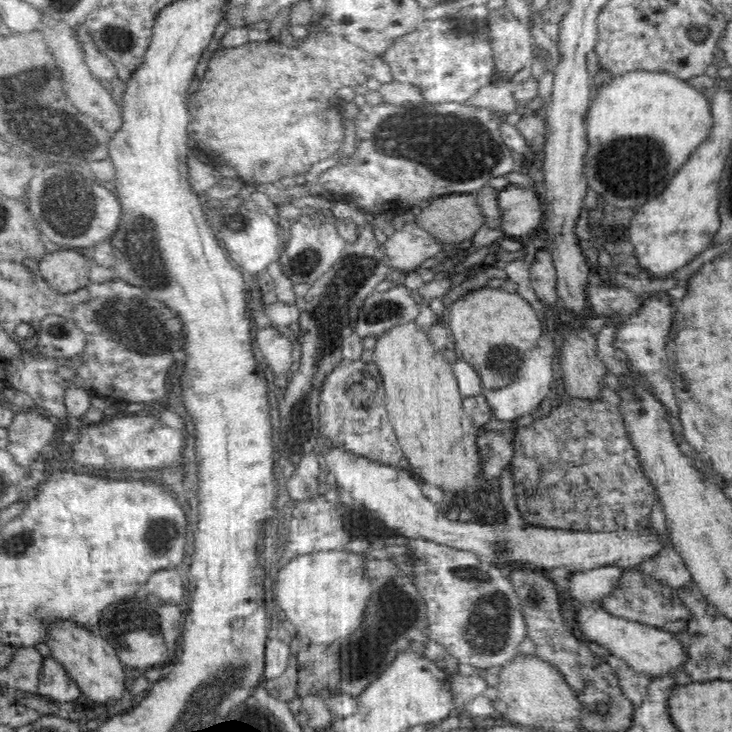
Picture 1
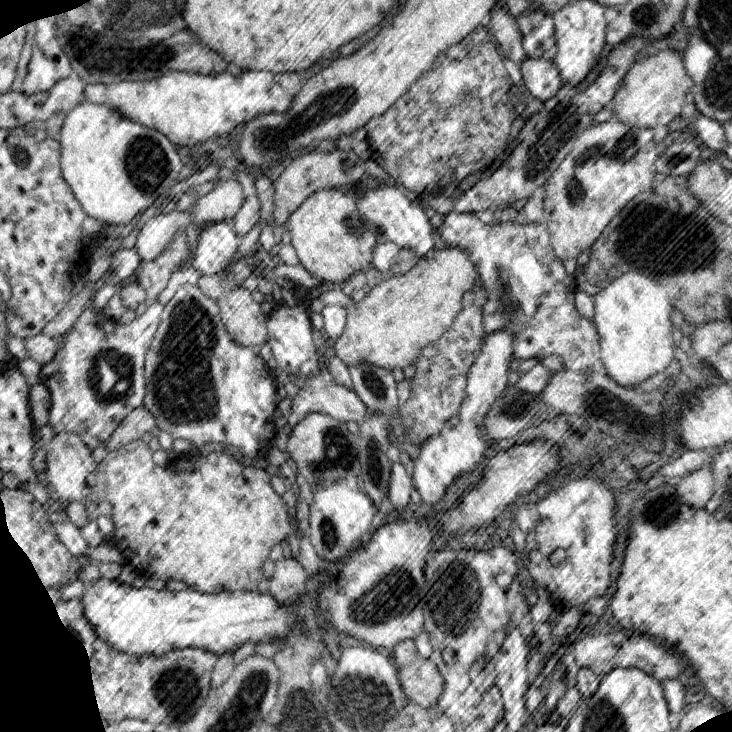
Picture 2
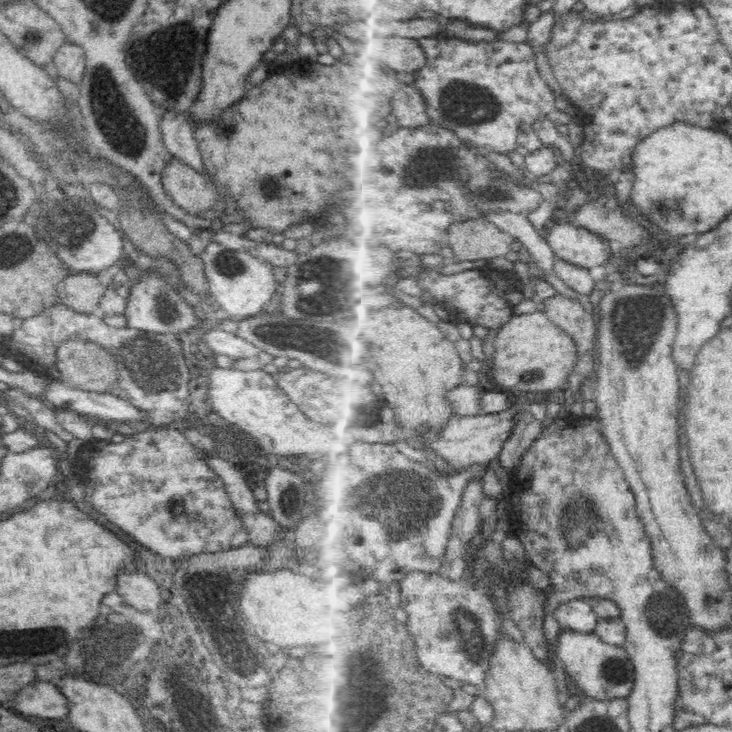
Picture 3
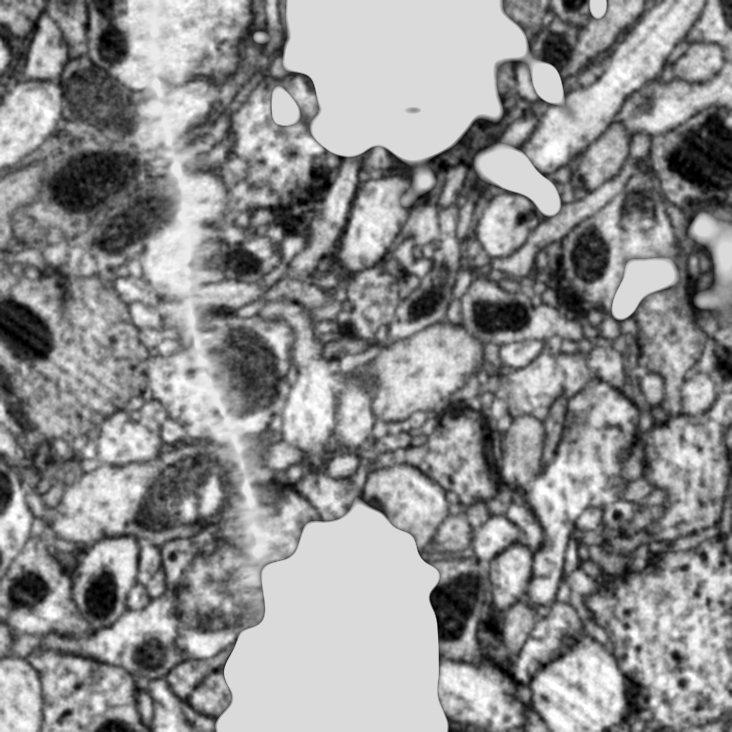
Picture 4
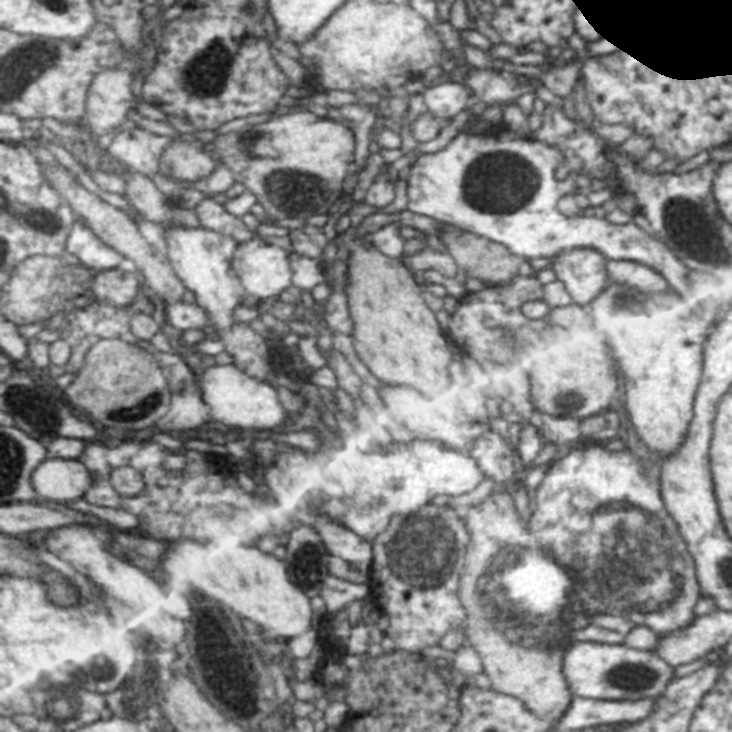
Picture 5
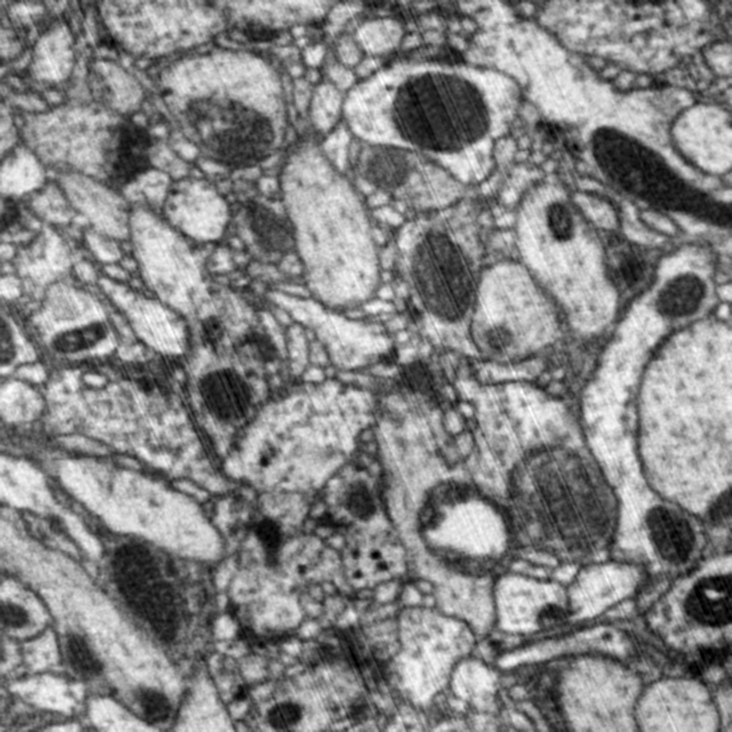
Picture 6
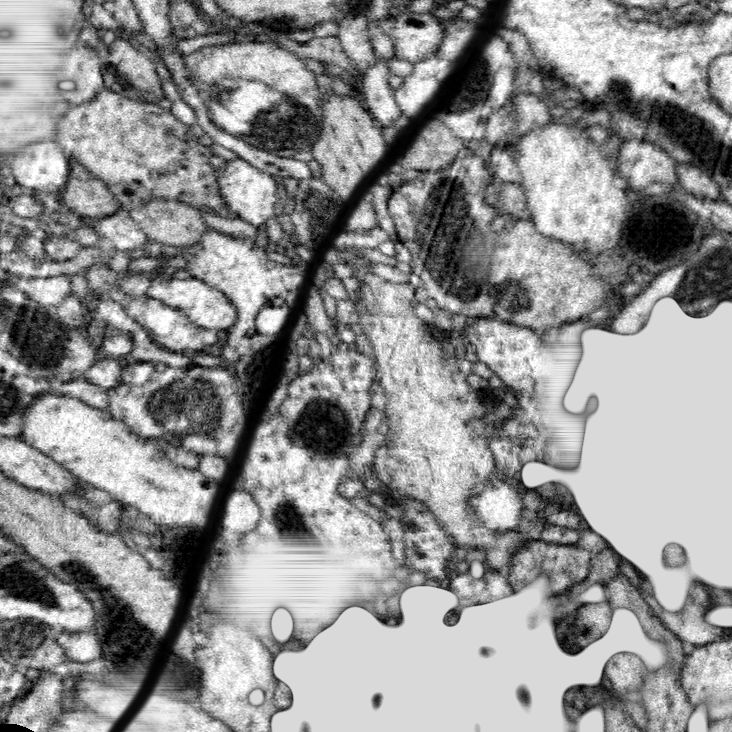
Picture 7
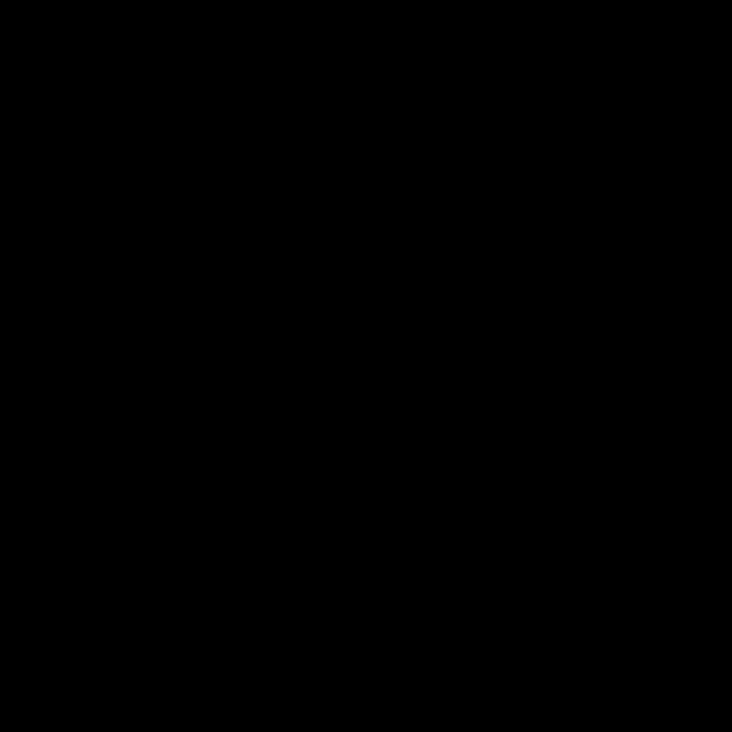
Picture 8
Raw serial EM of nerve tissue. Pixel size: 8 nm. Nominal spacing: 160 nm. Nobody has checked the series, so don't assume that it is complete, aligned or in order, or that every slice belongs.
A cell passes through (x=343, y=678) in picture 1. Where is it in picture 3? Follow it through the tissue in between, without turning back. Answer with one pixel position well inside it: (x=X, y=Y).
(x=358, y=688)

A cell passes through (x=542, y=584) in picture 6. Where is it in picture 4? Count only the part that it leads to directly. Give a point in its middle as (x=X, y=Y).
(x=98, y=590)

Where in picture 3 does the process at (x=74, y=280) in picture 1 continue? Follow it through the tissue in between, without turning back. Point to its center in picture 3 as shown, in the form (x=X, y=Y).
(x=83, y=293)

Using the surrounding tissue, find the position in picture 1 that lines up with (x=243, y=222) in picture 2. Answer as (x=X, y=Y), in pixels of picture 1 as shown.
(x=542, y=244)

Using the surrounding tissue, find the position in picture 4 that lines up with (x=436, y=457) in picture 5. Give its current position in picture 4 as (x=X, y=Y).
(x=328, y=380)

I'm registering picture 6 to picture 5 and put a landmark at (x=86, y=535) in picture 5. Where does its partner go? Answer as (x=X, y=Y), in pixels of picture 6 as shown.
(x=28, y=469)

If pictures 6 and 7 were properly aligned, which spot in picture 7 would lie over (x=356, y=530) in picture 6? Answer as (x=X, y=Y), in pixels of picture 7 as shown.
(x=387, y=505)

